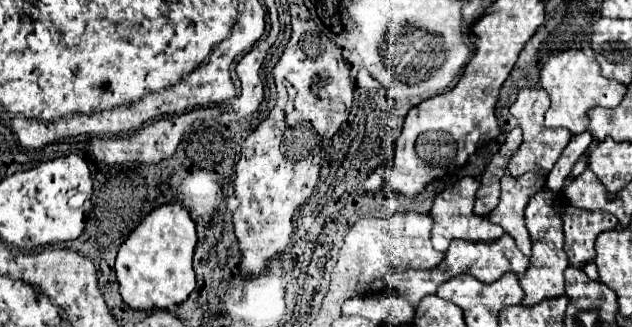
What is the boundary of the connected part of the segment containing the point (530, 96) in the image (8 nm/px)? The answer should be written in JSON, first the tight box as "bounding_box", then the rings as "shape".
{"bounding_box":[508,88,572,176],"shape":[[[542,88],[520,90],[516,96],[516,102],[510,106],[510,114],[518,120],[518,126],[524,132],[524,142],[522,142],[520,150],[510,158],[510,164],[508,164],[510,176],[520,176],[530,170],[546,170],[546,172],[552,170],[552,166],[560,158],[562,150],[570,142],[572,134],[566,128],[546,128],[544,126],[544,114],[546,114],[548,106],[550,106],[550,98],[548,98],[546,90],[542,90]]]}

